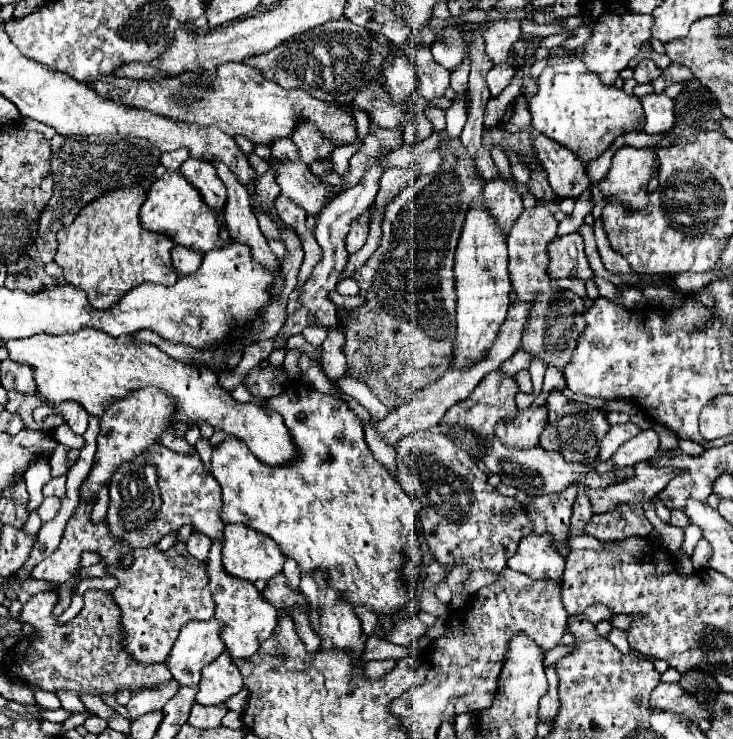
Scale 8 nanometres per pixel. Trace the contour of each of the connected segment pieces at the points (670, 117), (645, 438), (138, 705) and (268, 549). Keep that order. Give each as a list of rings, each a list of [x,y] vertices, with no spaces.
[[[651,94],[643,100],[645,134],[661,134],[675,126],[675,100],[665,94]]]
[[[643,430],[639,436],[631,438],[619,452],[615,452],[615,470],[613,474],[617,476],[617,482],[623,480],[623,468],[625,466],[635,466],[641,460],[649,460],[655,452],[659,450],[659,436],[655,430]]]
[[[169,680],[165,684],[157,684],[155,688],[145,688],[139,694],[133,694],[129,704],[125,706],[133,718],[143,716],[153,710],[161,710],[179,690],[177,680]]]
[[[227,524],[223,530],[223,570],[235,578],[255,582],[255,580],[271,580],[283,568],[283,556],[279,556],[279,548],[267,540],[267,536],[259,536],[259,532],[251,532],[251,528],[243,528],[243,524]]]

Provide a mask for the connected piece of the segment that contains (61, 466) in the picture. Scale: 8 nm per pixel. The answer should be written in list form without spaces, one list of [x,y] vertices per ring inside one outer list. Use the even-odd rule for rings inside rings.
[[[63,444],[57,446],[57,452],[51,456],[51,476],[61,476],[67,472],[67,464],[65,464],[65,454],[67,454],[67,448]]]

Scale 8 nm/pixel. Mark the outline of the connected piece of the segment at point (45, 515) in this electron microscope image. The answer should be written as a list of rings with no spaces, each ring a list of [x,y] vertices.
[[[55,496],[43,500],[43,504],[41,504],[39,510],[37,510],[37,514],[39,514],[42,523],[51,521],[55,518],[55,514],[57,514],[57,510],[59,510],[59,504],[61,504],[61,500],[55,498]]]

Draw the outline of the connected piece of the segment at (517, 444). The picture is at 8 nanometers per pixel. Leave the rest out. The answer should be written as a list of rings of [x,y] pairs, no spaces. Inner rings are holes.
[[[525,408],[517,412],[513,422],[497,424],[495,434],[499,442],[507,448],[533,448],[539,444],[539,436],[547,424],[547,410],[541,408]]]

